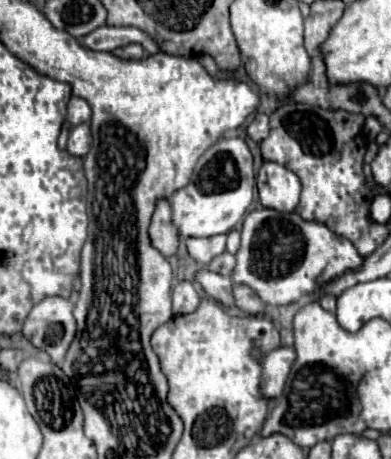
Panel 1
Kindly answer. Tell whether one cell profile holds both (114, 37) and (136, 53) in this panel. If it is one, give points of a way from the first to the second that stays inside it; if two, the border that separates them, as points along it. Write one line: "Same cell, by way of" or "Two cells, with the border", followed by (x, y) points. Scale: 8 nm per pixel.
Two cells, with the border (112, 53), (115, 49), (128, 46), (128, 44), (140, 44), (140, 46), (142, 46), (142, 48), (144, 48), (144, 50), (146, 51), (146, 54)

